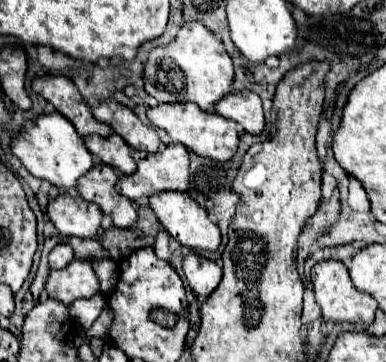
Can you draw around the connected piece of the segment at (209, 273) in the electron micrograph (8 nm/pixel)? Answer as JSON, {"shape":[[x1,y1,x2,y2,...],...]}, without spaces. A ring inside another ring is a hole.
{"shape":[[195,252,185,256,183,272,199,300,207,300,221,282,221,268,213,260,207,260,205,256,199,256]]}

